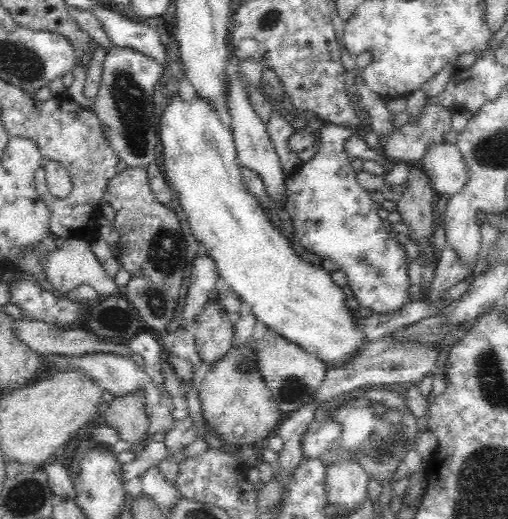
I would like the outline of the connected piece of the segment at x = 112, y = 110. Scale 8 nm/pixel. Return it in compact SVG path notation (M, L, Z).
M108 47L102 60L102 82L98 95L92 99L93 112L101 121L110 147L118 153L123 167L146 168L156 160L159 118L154 113L152 96L160 82L164 68L150 56L128 47Z

